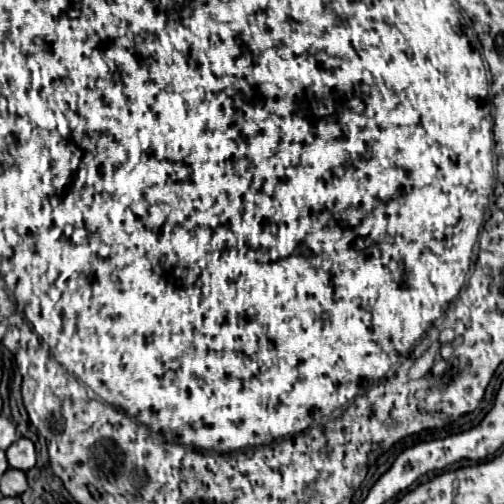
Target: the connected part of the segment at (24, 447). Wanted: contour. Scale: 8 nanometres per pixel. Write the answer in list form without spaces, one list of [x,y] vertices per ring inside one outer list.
[[[18,439],[14,441],[8,449],[6,449],[6,457],[8,457],[8,465],[12,469],[20,469],[20,471],[28,471],[34,467],[36,463],[36,451],[34,451],[34,443],[30,439]]]

